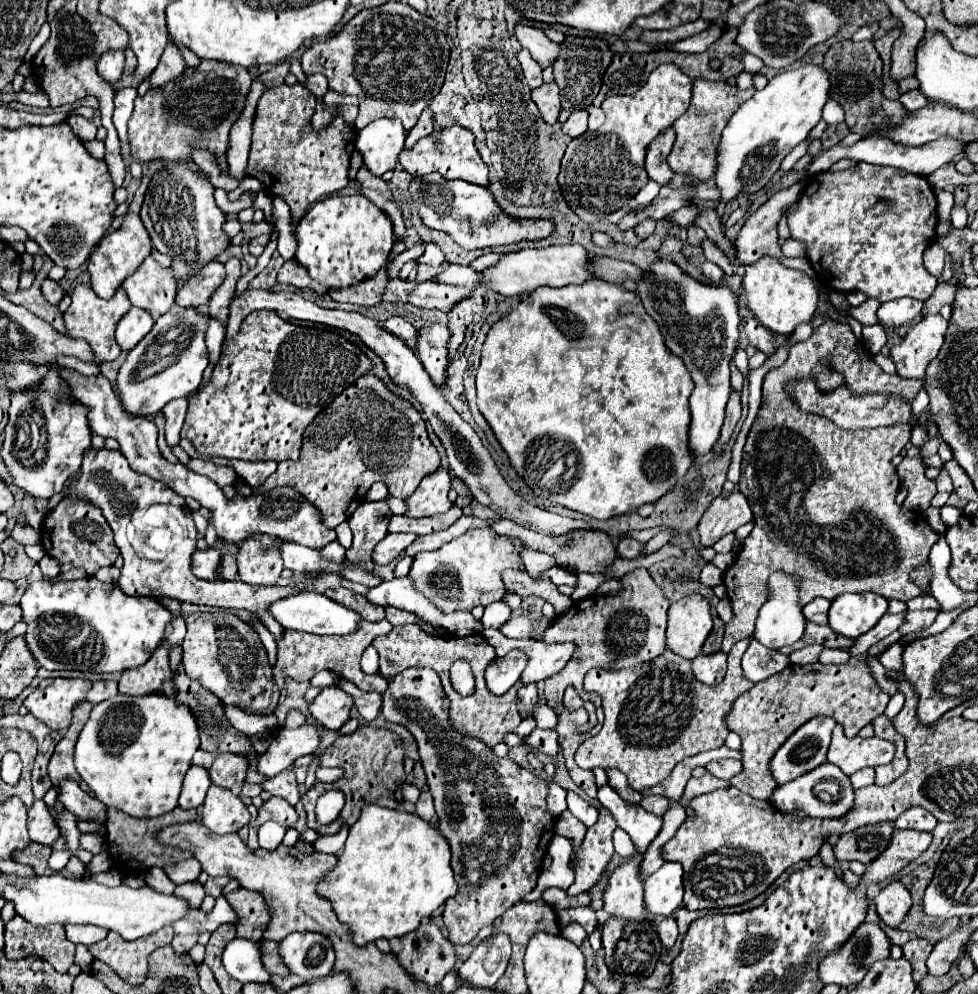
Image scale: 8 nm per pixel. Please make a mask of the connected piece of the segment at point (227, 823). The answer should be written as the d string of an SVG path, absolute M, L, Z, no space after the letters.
M211 784L207 798L199 808L199 818L211 832L229 834L239 832L249 822L249 810L231 790Z

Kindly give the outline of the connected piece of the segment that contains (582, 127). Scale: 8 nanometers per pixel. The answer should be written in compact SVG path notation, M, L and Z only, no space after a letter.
M575 110L575 112L571 112L569 120L563 124L563 132L569 134L571 138L577 138L577 136L585 134L587 132L587 118L589 118L587 110Z

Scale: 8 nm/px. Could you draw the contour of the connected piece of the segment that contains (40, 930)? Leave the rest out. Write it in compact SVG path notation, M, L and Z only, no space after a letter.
M15 914L13 920L5 924L5 954L11 960L35 954L51 962L57 972L67 972L67 968L73 964L75 944L67 940L61 924L33 926Z

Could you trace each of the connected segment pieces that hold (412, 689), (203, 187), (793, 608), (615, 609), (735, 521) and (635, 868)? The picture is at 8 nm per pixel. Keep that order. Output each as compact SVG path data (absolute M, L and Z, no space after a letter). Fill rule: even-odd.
M409 668L401 674L387 678L381 714L387 722L405 726L417 740L423 770L427 774L429 790L435 798L439 816L439 832L449 840L453 852L453 872L459 892L445 902L443 924L447 926L453 944L469 944L477 938L479 930L491 926L503 912L529 894L537 886L541 872L541 856L547 854L553 838L555 816L547 810L547 780L537 778L525 768L519 768L511 758L499 758L487 744L461 736L447 720L449 700L441 688L437 672L431 668Z
M171 164L153 176L145 194L141 218L153 246L161 254L173 256L171 270L179 284L195 276L201 266L215 260L231 244L231 238L223 232L227 218L215 204L213 186L201 176L199 170L191 170L183 164Z
M773 572L769 576L769 596L767 602L761 606L759 616L757 616L757 626L753 632L753 638L757 638L763 646L779 650L783 646L791 646L795 644L807 626L807 620L803 616L803 608L799 604L799 586L801 586L801 578L787 574L787 572Z
M637 568L621 578L621 592L615 596L589 596L581 602L575 602L569 612L561 614L553 626L545 632L545 640L549 642L565 642L573 640L577 644L577 652L573 654L573 660L557 674L545 680L545 700L547 704L555 710L559 716L557 724L557 736L559 736L559 746L565 756L565 766L573 778L573 782L583 788L591 798L597 796L597 786L595 786L595 774L591 770L583 770L575 764L573 756L575 750L583 740L596 735L602 728L604 713L602 700L595 693L586 692L583 688L583 677L587 670L591 668L627 668L627 666L637 666L641 662L649 662L657 658L667 646L665 646L665 628L667 628L667 608L669 600L663 596L661 588L653 582L649 572L645 568ZM567 684L573 684L577 688L578 694L583 700L591 701L596 705L596 715L598 722L590 731L579 734L579 728L588 722L588 715L584 707L574 712L569 712L563 706L563 692Z
M733 490L729 496L717 496L709 510L703 514L699 522L699 534L703 546L713 546L723 534L735 532L739 526L753 520L751 506L743 492Z
M635 852L625 864L619 864L607 880L603 890L605 912L625 920L653 920L643 904L643 882L639 880L639 866L643 854Z

